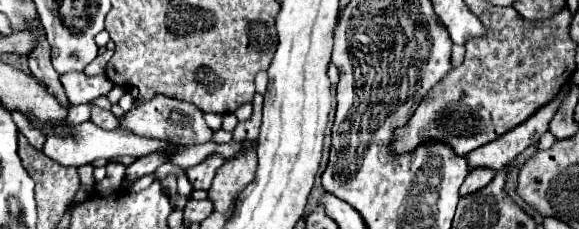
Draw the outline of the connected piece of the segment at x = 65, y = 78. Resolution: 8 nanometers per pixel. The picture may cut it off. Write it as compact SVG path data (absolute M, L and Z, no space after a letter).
M64 73L64 75L60 75L60 81L62 81L68 101L72 105L90 103L90 101L106 95L114 87L114 83L110 83L110 79L106 75L88 77L84 73Z

